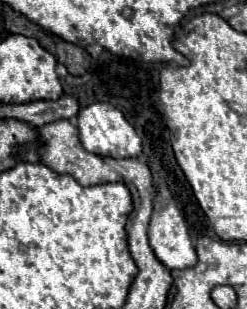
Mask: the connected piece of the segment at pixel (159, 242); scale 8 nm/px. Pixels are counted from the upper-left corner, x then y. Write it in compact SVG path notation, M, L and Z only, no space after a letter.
M167 189L155 197L155 209L149 223L149 245L167 269L187 269L197 263L195 245L191 243L185 219Z

